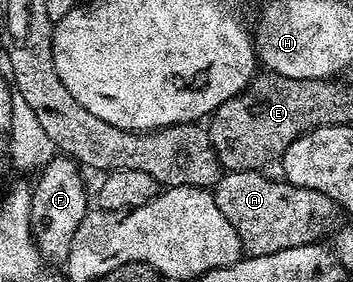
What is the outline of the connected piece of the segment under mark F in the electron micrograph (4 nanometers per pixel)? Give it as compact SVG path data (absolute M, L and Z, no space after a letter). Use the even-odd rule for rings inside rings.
M55 156L37 175L38 183L33 183L30 199L30 230L34 234L34 244L42 257L50 264L65 263L76 237L76 228L88 212L86 206L86 182L82 179L83 167L73 158Z

